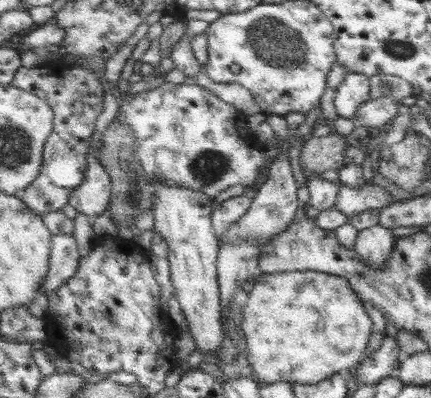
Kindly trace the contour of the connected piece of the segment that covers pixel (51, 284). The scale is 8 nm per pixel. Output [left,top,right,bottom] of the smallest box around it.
[40,234,81,296]

